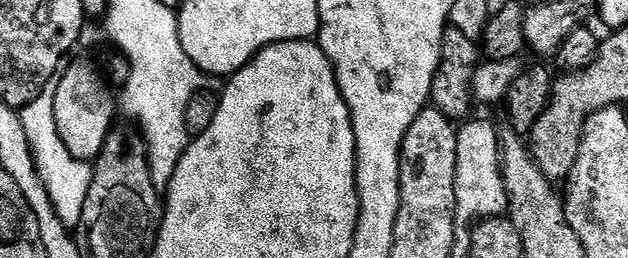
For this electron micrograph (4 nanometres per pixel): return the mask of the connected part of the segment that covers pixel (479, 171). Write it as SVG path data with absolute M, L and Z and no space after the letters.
M475 119L465 122L456 132L458 137L456 237L460 241L469 238L469 228L477 221L503 216L508 209L508 194L506 193L504 172L500 162L498 131L495 131L486 120Z

